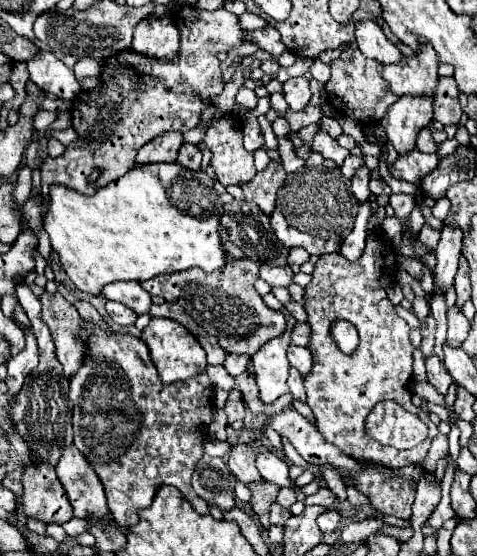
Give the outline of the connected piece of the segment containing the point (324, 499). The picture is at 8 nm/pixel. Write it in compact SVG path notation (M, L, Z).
M321 488L317 494L305 498L305 506L309 504L319 504L323 508L331 508L331 504L335 502L335 494L329 490L329 488Z

